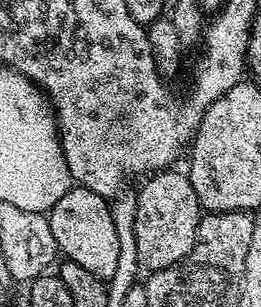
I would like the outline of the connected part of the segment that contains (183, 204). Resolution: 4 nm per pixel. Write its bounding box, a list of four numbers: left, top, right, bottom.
[135,169,204,272]

